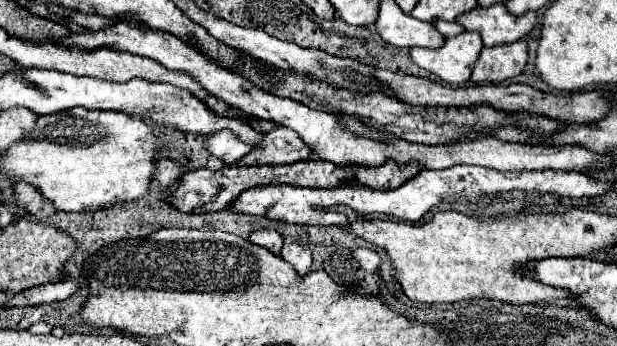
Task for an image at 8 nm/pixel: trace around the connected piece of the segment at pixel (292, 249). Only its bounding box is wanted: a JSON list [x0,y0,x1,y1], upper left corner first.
[280,243,312,277]

